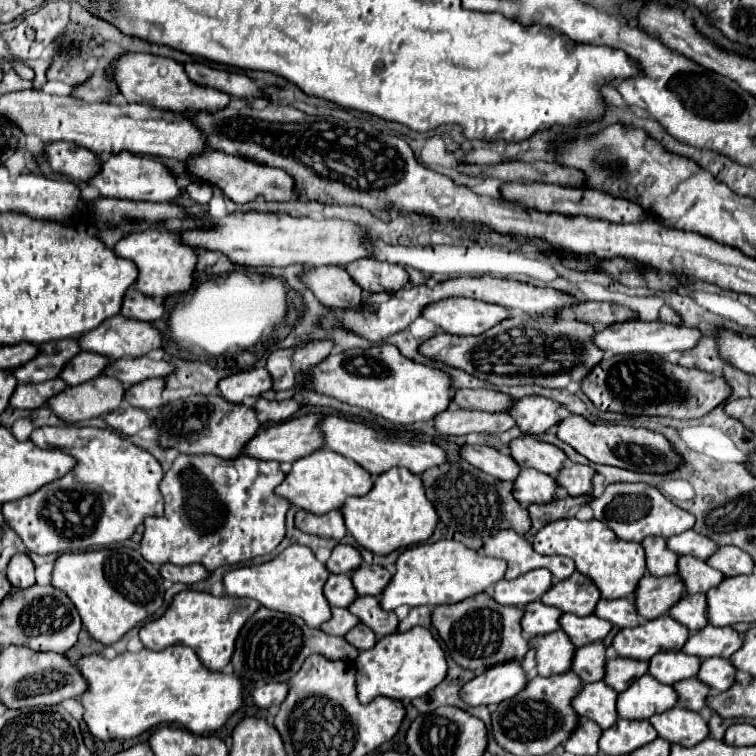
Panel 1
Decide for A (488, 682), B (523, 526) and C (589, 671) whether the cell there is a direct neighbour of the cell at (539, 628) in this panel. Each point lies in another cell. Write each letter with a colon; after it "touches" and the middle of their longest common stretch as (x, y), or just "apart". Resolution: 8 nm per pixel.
A: apart
B: apart
C: apart

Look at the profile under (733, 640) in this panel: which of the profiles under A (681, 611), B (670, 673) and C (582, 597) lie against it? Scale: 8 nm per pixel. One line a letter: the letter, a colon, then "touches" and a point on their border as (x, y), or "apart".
A: touches (699, 629)
B: touches (690, 654)
C: apart

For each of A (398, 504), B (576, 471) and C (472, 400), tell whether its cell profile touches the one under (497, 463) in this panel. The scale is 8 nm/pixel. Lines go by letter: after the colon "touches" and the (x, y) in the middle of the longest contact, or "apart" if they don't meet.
A: apart
B: apart
C: apart

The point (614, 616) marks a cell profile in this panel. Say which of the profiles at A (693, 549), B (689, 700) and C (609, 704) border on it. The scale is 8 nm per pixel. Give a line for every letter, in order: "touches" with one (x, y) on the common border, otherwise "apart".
A: apart
B: apart
C: apart

